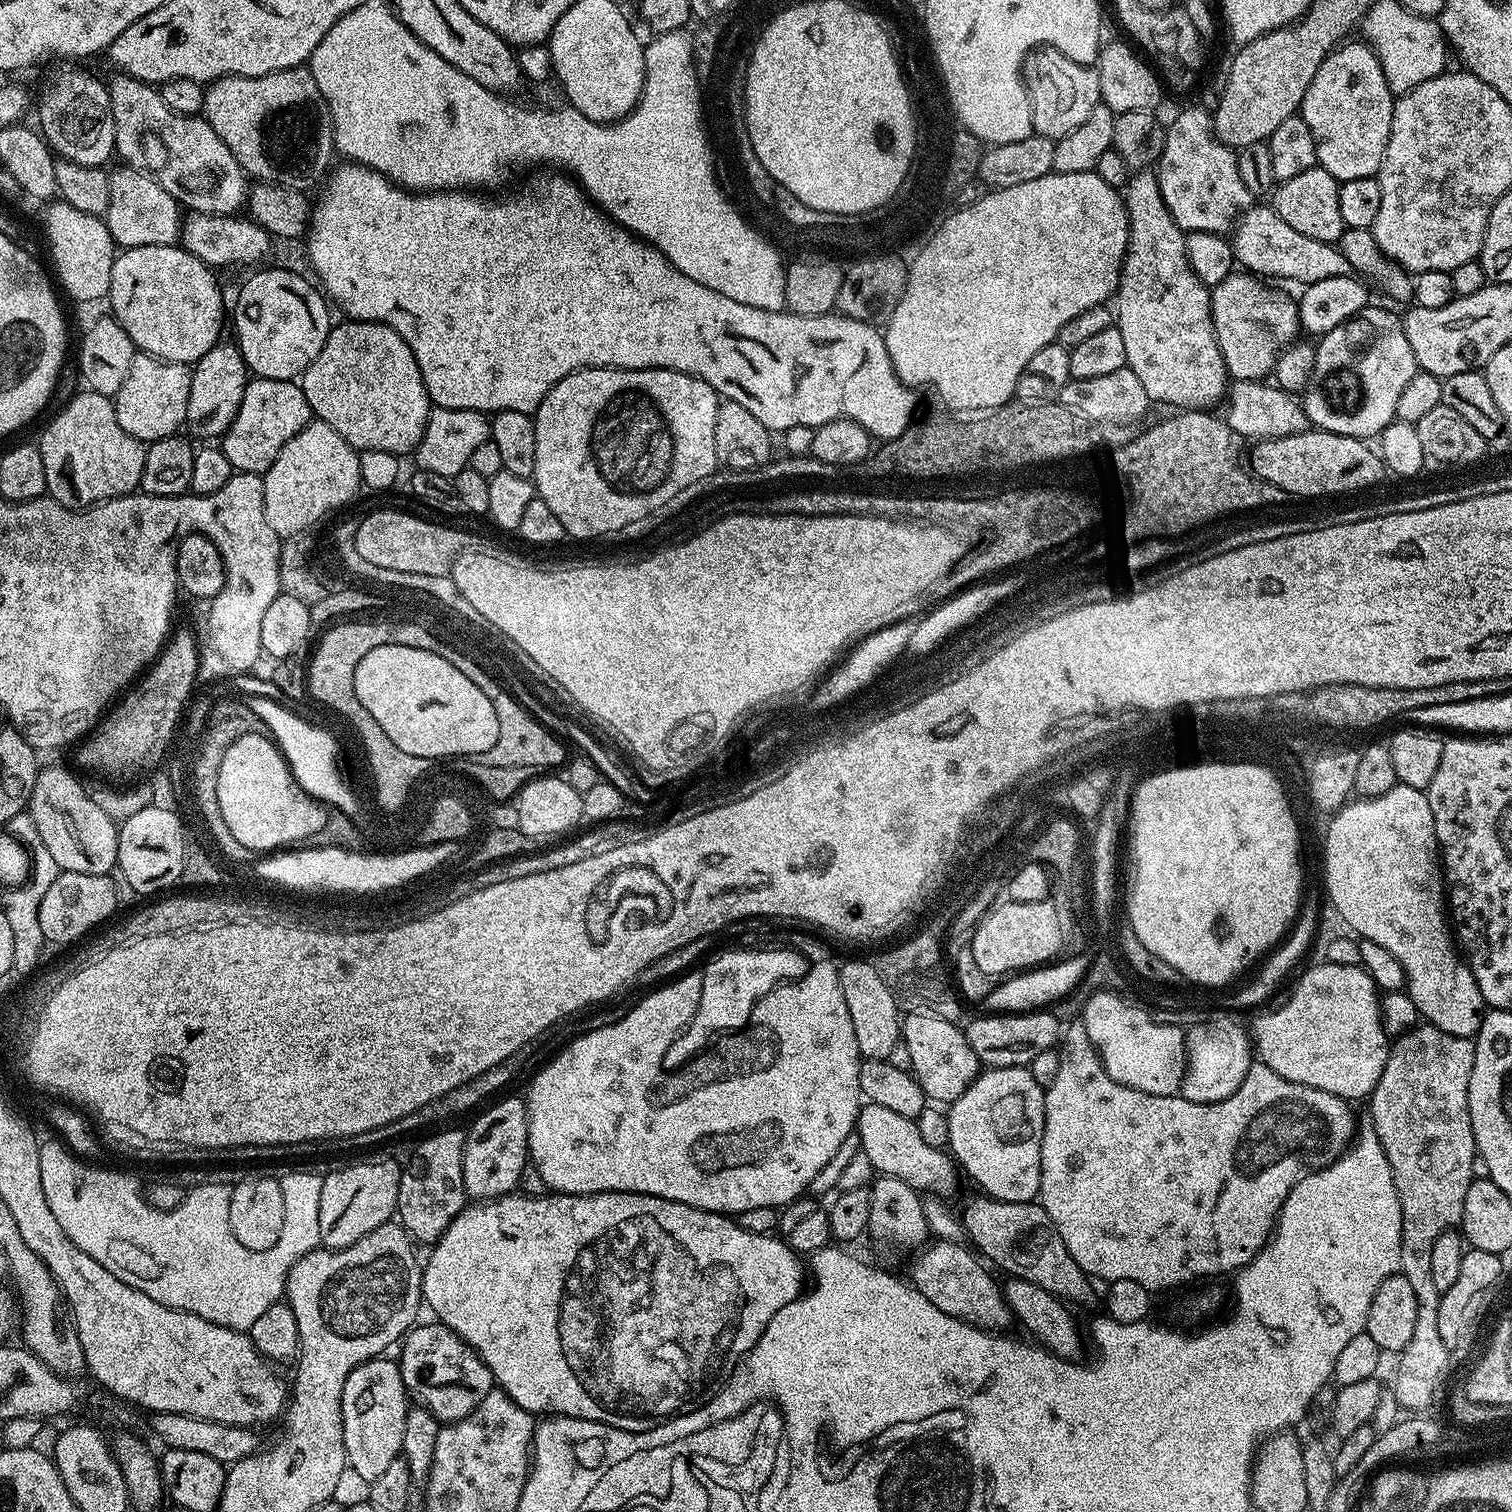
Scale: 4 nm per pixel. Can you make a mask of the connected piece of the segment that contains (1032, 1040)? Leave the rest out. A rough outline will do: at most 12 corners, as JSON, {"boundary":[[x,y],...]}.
{"boundary":[[1048,1010],[983,1014],[966,1024],[985,1069],[1031,1065],[1056,1048]]}

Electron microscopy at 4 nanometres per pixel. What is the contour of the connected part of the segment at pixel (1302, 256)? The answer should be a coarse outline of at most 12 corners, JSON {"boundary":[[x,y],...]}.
{"boundary":[[1254,204],[1231,235],[1253,275],[1302,286],[1354,274],[1337,245]]}

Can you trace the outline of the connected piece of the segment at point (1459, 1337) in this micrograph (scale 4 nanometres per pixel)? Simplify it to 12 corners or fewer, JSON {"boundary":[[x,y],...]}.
{"boundary":[[1469,1247],[1442,1293],[1438,1331],[1449,1361],[1473,1355],[1480,1319],[1504,1272]]}

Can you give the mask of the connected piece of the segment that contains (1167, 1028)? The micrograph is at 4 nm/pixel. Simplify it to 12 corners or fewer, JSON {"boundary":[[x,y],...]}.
{"boundary":[[1112,990],[1080,1015],[1110,1079],[1179,1093],[1187,1035]]}

